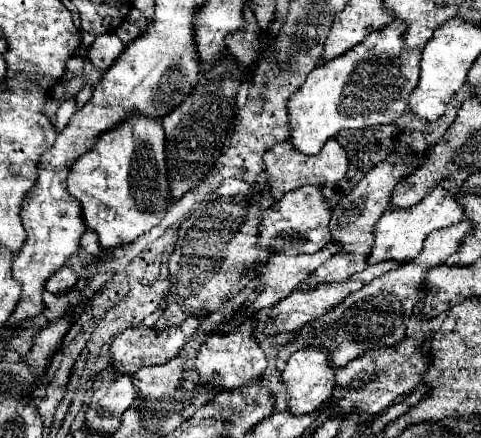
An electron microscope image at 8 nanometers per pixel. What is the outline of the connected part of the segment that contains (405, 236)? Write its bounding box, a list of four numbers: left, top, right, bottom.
[365,187,463,265]

